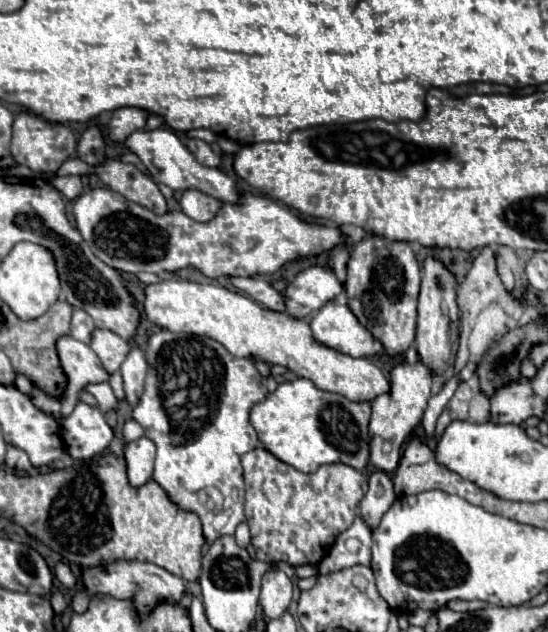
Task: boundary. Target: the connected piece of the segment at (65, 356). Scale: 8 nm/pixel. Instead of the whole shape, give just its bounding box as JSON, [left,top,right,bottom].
[56,336,110,416]

